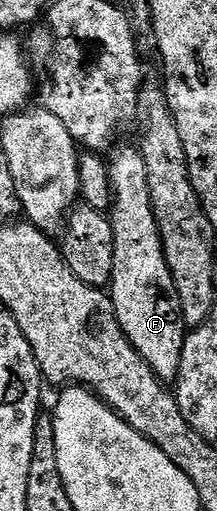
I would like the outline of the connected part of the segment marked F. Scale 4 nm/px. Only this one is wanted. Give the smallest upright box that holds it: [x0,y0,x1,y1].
[107,145,187,384]

